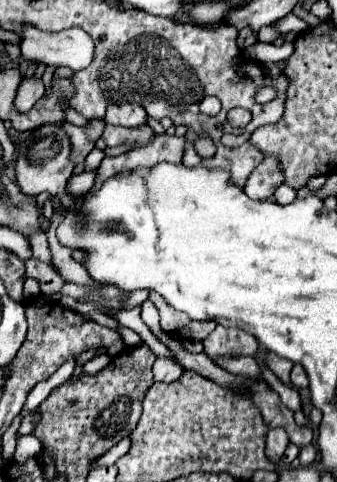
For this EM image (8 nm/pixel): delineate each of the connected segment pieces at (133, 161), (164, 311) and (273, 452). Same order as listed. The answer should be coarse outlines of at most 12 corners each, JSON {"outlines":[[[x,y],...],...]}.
{"outlines":[[[160,134],[142,148],[106,156],[96,172],[94,194],[116,174],[182,164],[186,138]],[[150,292],[160,326],[172,336],[204,340],[214,320],[192,320]],[[284,428],[266,436],[266,456],[278,460],[288,446]]]}

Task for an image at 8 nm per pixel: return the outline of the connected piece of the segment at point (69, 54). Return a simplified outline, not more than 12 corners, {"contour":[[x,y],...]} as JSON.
{"contour":[[24,24],[22,56],[34,64],[82,70],[94,56],[80,28],[48,34]]}

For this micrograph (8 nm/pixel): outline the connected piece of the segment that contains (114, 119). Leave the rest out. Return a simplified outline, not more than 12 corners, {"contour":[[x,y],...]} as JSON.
{"contour":[[114,104],[106,124],[140,128],[148,114],[140,104]]}

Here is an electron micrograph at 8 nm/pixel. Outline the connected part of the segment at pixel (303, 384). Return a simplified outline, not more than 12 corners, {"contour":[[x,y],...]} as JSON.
{"contour":[[298,364],[290,372],[294,388],[306,390],[308,376]]}

